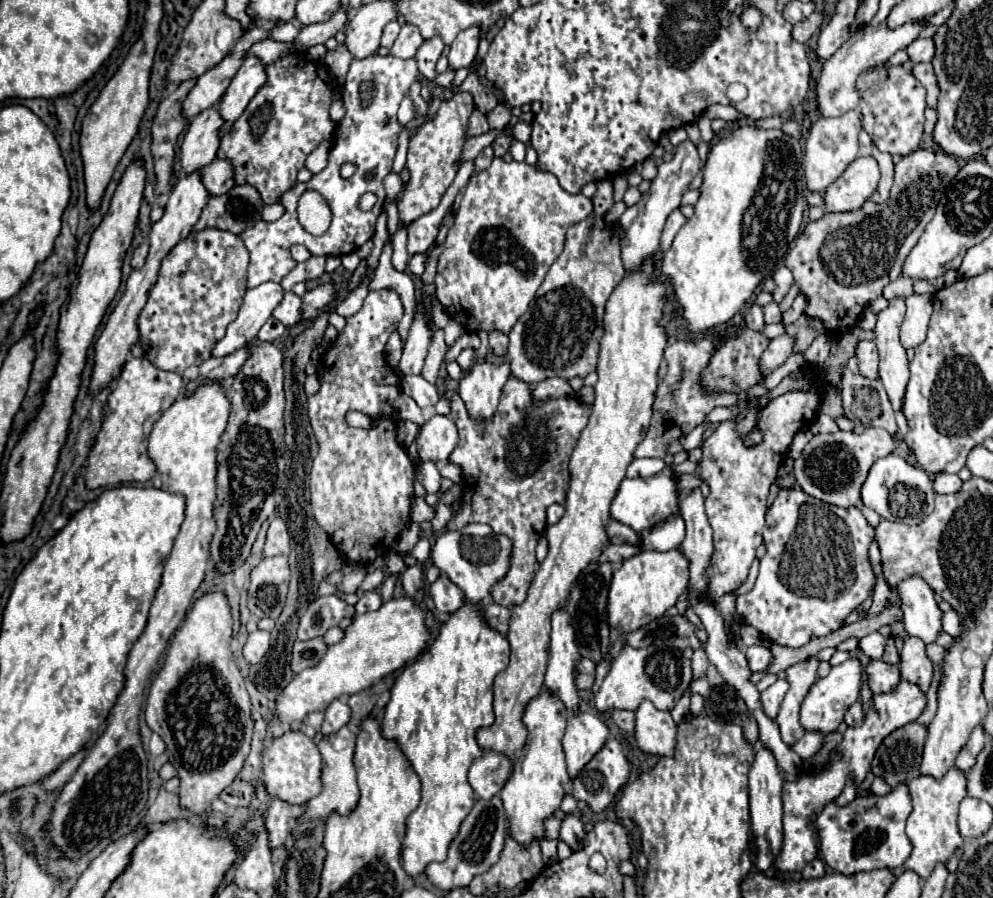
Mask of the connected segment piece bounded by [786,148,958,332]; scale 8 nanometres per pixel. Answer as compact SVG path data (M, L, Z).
M920 148L904 156L896 164L894 184L884 204L866 202L860 210L842 214L824 214L820 220L808 222L806 228L794 240L794 246L786 256L786 268L794 274L794 284L800 288L800 294L806 296L808 300L804 314L822 322L826 332L848 330L852 326L852 320L860 320L866 304L882 296L884 286L900 276L904 258L908 256L912 246L916 246L920 234L924 232L924 226L932 220L938 200L942 198L948 182L956 176L956 170L958 170L956 158L944 154L942 150Z

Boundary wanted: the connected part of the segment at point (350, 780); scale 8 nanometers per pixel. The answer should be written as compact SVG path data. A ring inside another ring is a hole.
M342 726L338 732L328 734L320 740L318 750L322 754L324 790L322 790L322 794L318 794L310 802L306 802L306 814L302 816L300 826L296 828L296 834L306 834L314 822L318 822L320 818L328 818L328 814L332 814L332 810L336 810L340 814L350 814L356 808L358 786L356 786L356 770L354 770L354 762L352 762L354 742L356 742L356 736L346 726Z

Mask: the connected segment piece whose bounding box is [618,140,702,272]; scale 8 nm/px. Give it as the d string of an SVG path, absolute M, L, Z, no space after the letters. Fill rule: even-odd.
M692 140L680 142L674 148L674 158L670 162L662 162L658 166L658 174L650 182L650 190L646 194L642 194L640 202L626 208L626 212L620 216L618 232L620 232L620 246L622 246L622 262L628 272L638 268L646 258L652 258L658 252L664 222L666 222L668 214L680 206L680 198L688 190L690 180L700 172L700 166L702 166L702 162L698 158L698 150L692 144Z

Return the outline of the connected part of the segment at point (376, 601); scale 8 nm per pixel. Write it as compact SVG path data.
M376 590L362 592L360 594L360 600L356 604L356 614L364 614L368 610L378 610L380 606L382 606L382 598L380 598L380 594Z

